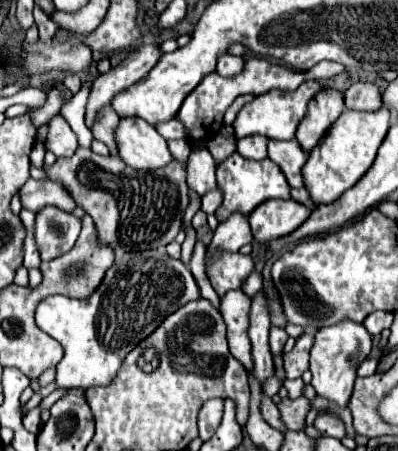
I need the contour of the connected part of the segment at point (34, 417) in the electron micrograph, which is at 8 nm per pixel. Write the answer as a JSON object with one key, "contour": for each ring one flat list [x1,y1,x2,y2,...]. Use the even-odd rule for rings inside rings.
{"contour":[[38,406,36,409,32,409,26,417,24,417,24,427,30,431,30,433,38,433,40,431,40,409,38,409]]}

